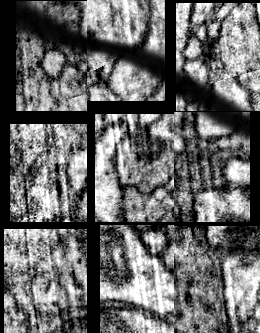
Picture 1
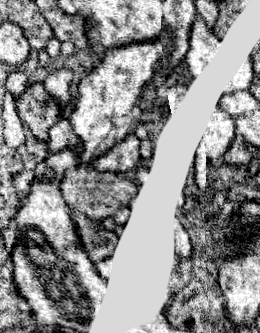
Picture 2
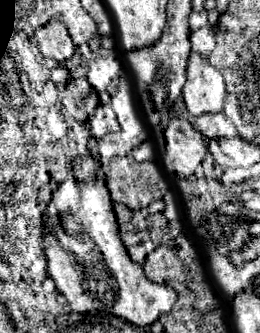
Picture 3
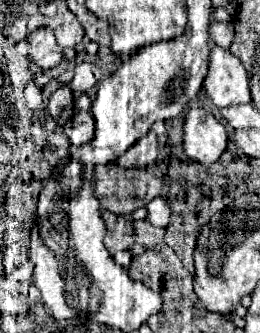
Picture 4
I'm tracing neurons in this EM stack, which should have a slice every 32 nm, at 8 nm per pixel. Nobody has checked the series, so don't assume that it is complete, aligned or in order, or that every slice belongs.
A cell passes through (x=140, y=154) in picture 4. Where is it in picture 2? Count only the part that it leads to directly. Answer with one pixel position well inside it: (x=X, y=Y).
(x=124, y=157)

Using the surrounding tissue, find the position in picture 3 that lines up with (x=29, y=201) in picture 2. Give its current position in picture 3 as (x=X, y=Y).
(x=66, y=193)

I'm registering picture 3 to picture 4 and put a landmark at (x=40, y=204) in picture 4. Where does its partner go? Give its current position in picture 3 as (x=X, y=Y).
(x=52, y=199)

